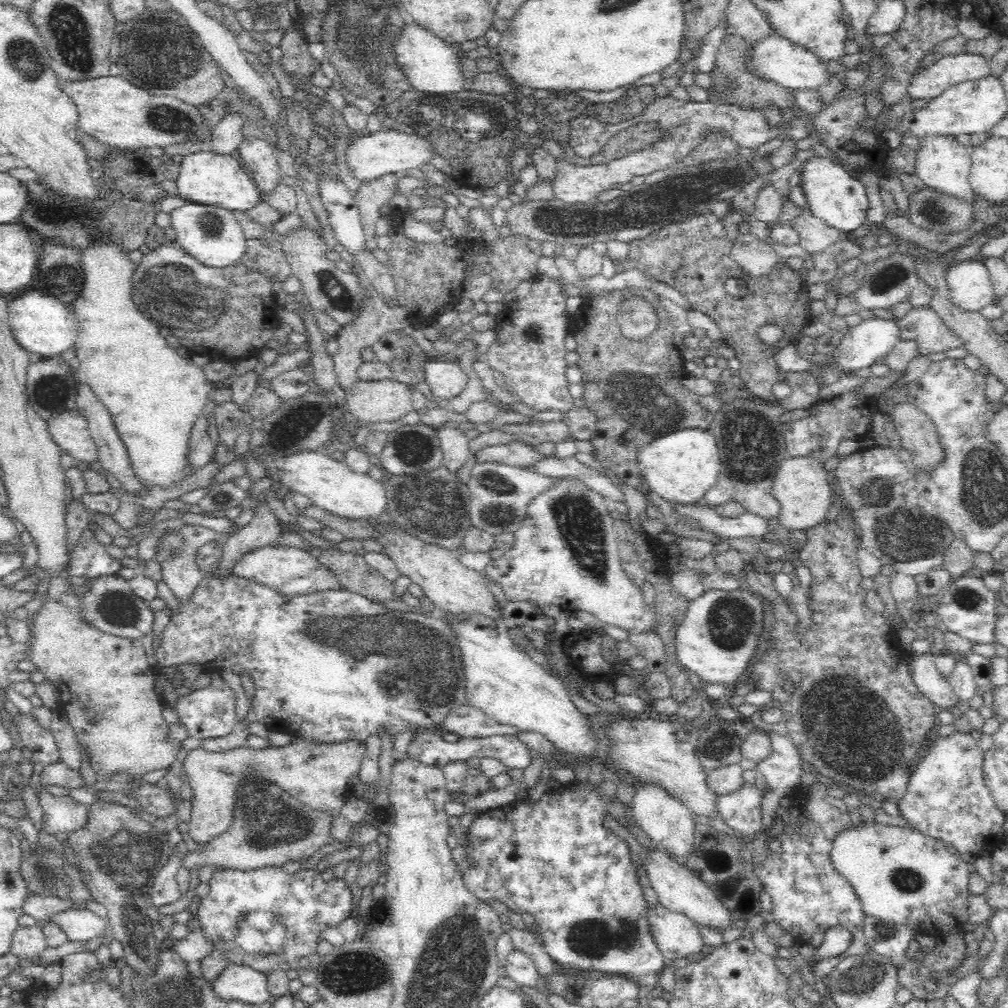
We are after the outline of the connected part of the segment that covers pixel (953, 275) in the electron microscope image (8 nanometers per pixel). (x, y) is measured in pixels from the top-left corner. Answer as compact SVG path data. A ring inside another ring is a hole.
M979 257L969 262L954 263L945 275L949 297L968 312L979 312L995 299L993 283Z

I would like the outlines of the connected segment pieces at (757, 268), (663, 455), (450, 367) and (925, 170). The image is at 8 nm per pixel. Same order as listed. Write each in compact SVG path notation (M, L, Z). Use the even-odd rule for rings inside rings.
M739 232L733 242L731 258L751 278L766 278L781 261L773 247L749 232Z
M697 428L675 430L655 438L637 452L644 488L671 504L694 505L716 482L721 468L720 451L715 436Z
M440 359L426 362L426 380L434 397L452 399L460 395L466 387L468 376L456 364Z
M932 136L922 138L917 149L915 172L924 186L966 206L972 206L976 197L969 183L972 162L970 148L959 143L955 137Z

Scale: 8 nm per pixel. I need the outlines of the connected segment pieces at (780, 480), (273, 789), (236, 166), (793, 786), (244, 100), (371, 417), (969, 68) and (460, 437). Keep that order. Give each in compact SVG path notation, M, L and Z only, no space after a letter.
M786 457L775 470L772 489L781 504L779 524L786 526L793 535L799 537L806 529L824 521L830 504L836 500L832 496L826 472L824 464L810 457Z
M240 778L236 792L234 792L232 806L232 823L229 828L222 832L207 845L199 846L198 851L189 851L183 856L183 864L187 869L201 869L205 865L215 868L232 868L238 870L262 869L268 867L282 867L288 862L296 860L300 862L312 857L326 844L332 844L336 840L332 835L332 826L335 819L327 810L322 812L310 808L301 800L294 798L284 789L263 780L263 778Z
M208 150L187 154L179 166L180 174L175 181L183 202L206 206L218 206L225 210L252 209L263 199L252 178L244 170L236 155L221 155Z
M766 733L771 743L770 755L756 764L755 770L762 774L769 790L762 796L762 825L768 828L774 820L779 800L792 796L800 788L804 773L800 756L794 744L780 734Z
M229 82L206 104L197 105L202 121L213 129L227 114L236 113L242 117L242 140L256 138L277 147L277 133L271 120L255 98L248 96L240 87Z
M356 380L345 389L350 414L362 425L392 422L413 410L412 391L408 385L394 380Z
M966 52L946 55L930 66L918 70L908 87L908 97L932 98L942 94L949 86L975 81L989 75L989 62L980 55Z
M444 425L436 429L441 440L443 452L443 465L450 472L457 472L471 456L468 451L469 438L460 428L450 428Z

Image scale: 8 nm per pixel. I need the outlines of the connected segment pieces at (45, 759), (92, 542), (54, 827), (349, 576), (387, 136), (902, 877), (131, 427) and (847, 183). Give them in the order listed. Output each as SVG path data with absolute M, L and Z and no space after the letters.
M18 713L14 717L7 714L5 726L15 726L26 748L32 752L34 761L38 761L43 768L50 764L62 763L60 749L56 745L54 734L50 728L42 728L36 721L34 714L23 715Z
M85 528L73 551L69 553L68 576L98 576L117 575L121 562L106 552L94 533Z
M41 783L40 788L38 788L38 800L44 810L42 825L44 825L43 830L46 833L56 836L58 833L70 833L85 826L86 818L88 817L88 806L79 803L69 795L54 796L54 794L47 791L47 788L42 788Z
M324 548L316 561L332 573L342 588L370 600L396 598L395 583L374 570L364 557L338 548Z
M382 129L371 133L362 133L360 138L352 140L346 150L346 164L348 170L356 180L362 184L375 181L377 178L390 172L400 172L401 170L412 170L413 168L422 167L429 163L433 140L422 139L418 135L408 135L396 130Z
M862 823L840 834L831 850L831 861L854 887L861 900L865 915L894 924L906 925L917 934L941 936L947 931L963 930L968 920L968 888L970 870L968 863L956 855L940 841L921 834L910 827Z
M96 245L90 250L80 252L80 255L82 255L82 265L84 266L84 286L80 296L70 303L75 310L76 322L78 323L78 328L80 328L74 348L77 355L75 364L78 367L83 381L90 385L96 398L106 407L108 413L110 413L115 429L118 431L130 455L134 472L137 474L137 477L140 478L140 481L145 484L145 487L148 485L168 486L168 484L176 484L176 482L180 482L180 480L186 477L184 476L184 468L186 468L188 436L190 436L193 424L198 420L198 417L202 416L201 411L204 406L206 406L206 396L208 396L208 392L210 392L212 384L214 383L210 381L207 382L206 375L204 375L202 368L195 365L190 358L182 358L176 349L169 346L161 328L142 315L142 313L136 309L136 305L132 304L130 282L138 266L129 259L129 254L118 250L116 246Z
M811 157L800 169L802 180L800 186L806 197L810 213L834 230L852 232L858 229L867 219L869 200L865 186L858 178L849 175L842 165L828 157Z

